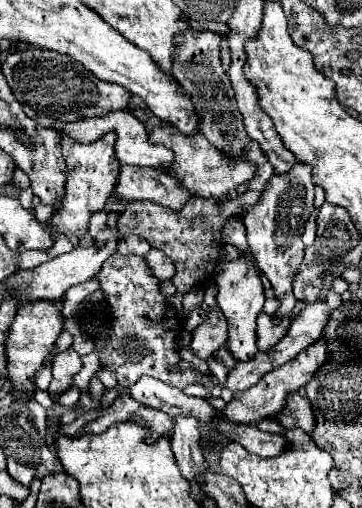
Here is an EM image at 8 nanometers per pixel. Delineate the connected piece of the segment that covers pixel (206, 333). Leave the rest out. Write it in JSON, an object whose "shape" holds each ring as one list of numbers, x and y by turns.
{"shape":[[212,309,202,325,192,333,190,349,198,359,208,359,220,345,228,341,228,323,220,309]]}

